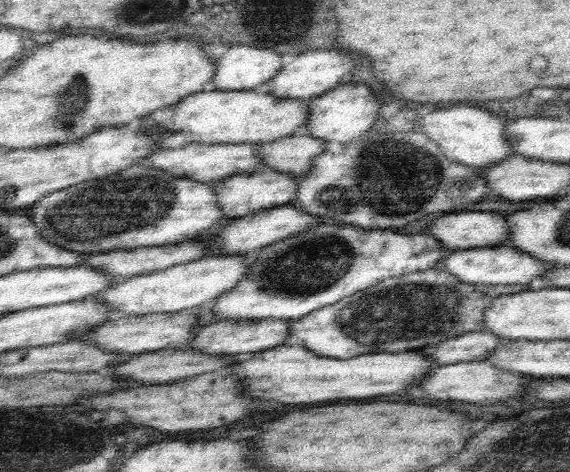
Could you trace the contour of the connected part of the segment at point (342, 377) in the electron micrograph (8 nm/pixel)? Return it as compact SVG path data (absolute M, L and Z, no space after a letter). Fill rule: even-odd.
M294 343L238 358L249 360L243 360L235 368L231 368L231 374L237 374L245 380L249 394L261 400L277 400L281 404L315 404L339 398L359 400L397 394L417 388L423 378L437 368L437 363L433 359L427 359L421 350L401 354L362 354L349 360L337 360L321 358L321 355Z

